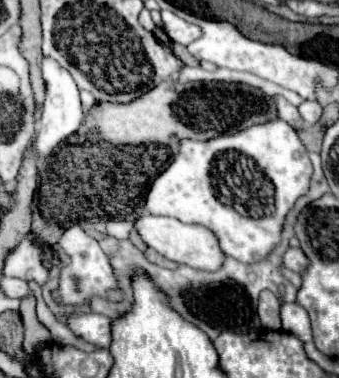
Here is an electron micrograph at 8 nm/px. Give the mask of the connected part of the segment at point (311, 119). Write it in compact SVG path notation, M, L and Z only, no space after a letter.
M303 101L299 105L299 113L305 123L317 123L321 117L321 111L323 111L323 107L317 101Z

